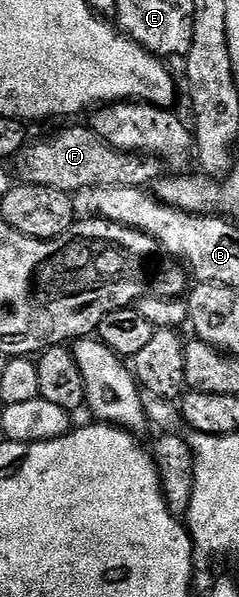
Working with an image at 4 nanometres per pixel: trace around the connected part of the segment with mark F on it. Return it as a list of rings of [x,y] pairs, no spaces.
[[[82,125],[62,129],[35,145],[34,142],[27,144],[16,158],[18,173],[22,176],[19,178],[27,185],[56,187],[56,191],[78,195],[81,189],[93,191],[99,187],[150,187],[163,176],[163,162],[159,158],[141,153],[122,153],[104,139],[100,139],[94,129]]]

